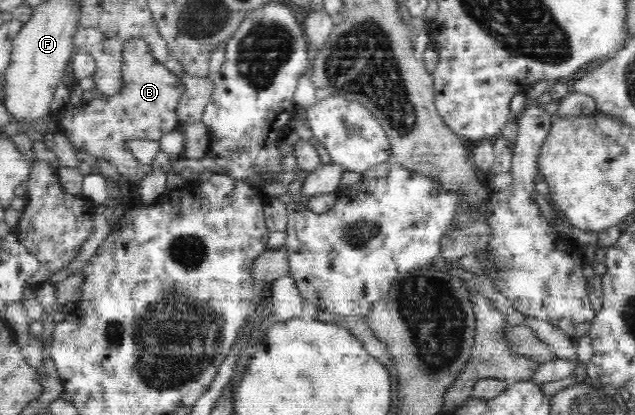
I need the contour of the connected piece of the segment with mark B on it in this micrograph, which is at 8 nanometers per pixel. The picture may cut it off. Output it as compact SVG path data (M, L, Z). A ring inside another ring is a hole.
M138 38L125 41L121 65L121 79L123 79L123 59L127 59L127 85L123 87L121 95L103 95L98 89L93 89L93 99L83 111L63 111L55 114L59 127L63 127L65 136L76 150L83 150L88 154L103 157L111 162L122 178L129 182L132 188L138 185L147 175L151 175L151 167L137 162L135 156L126 148L126 141L130 139L158 140L164 133L172 131L179 125L178 103L184 95L185 83L172 74L163 64L159 64L151 56L146 42ZM63 114L63 119L58 115Z

